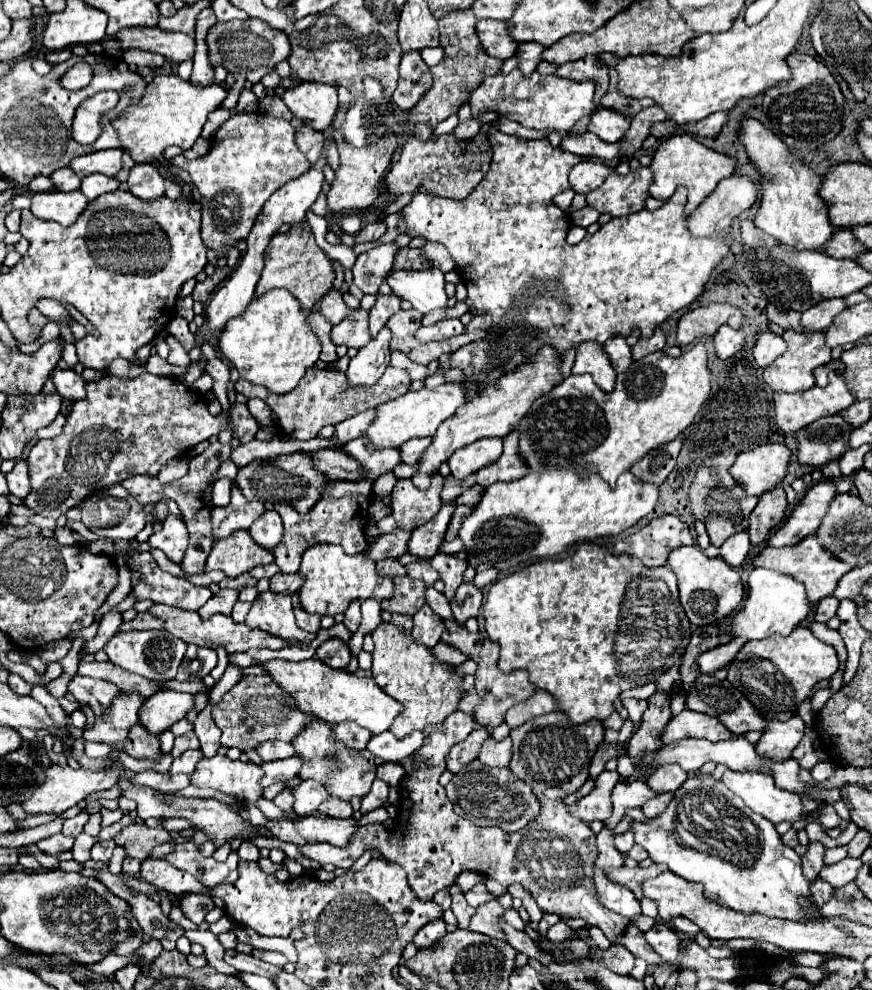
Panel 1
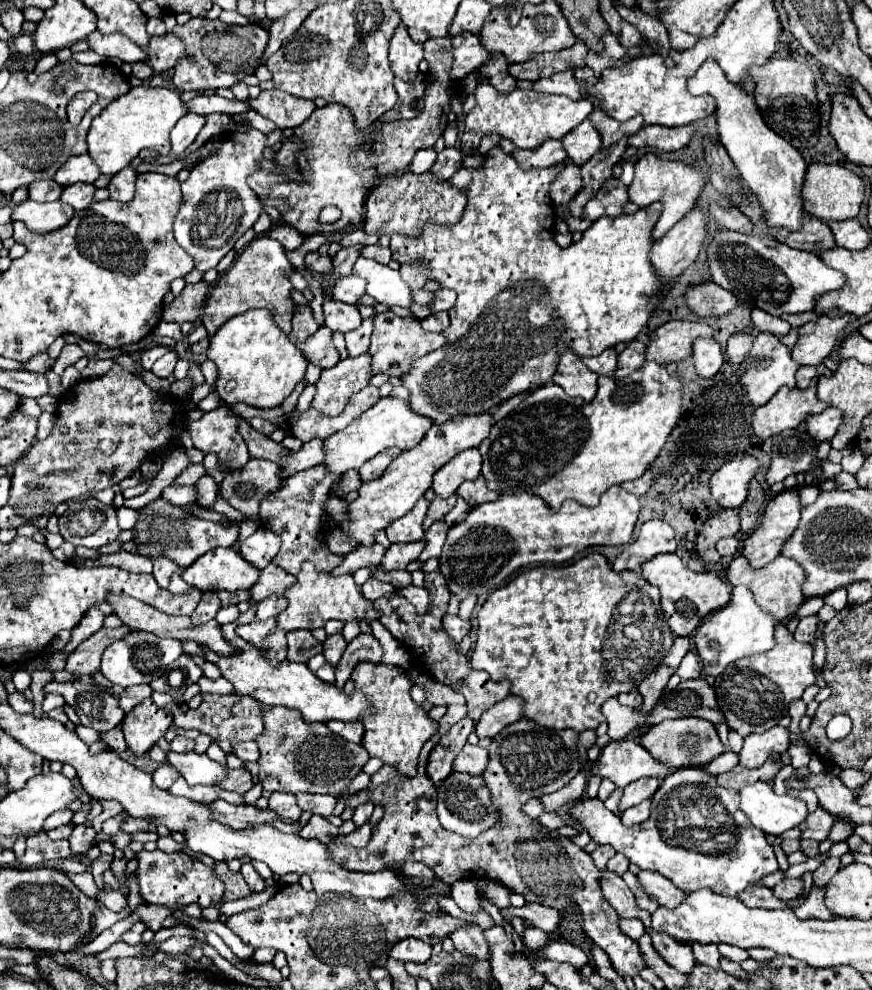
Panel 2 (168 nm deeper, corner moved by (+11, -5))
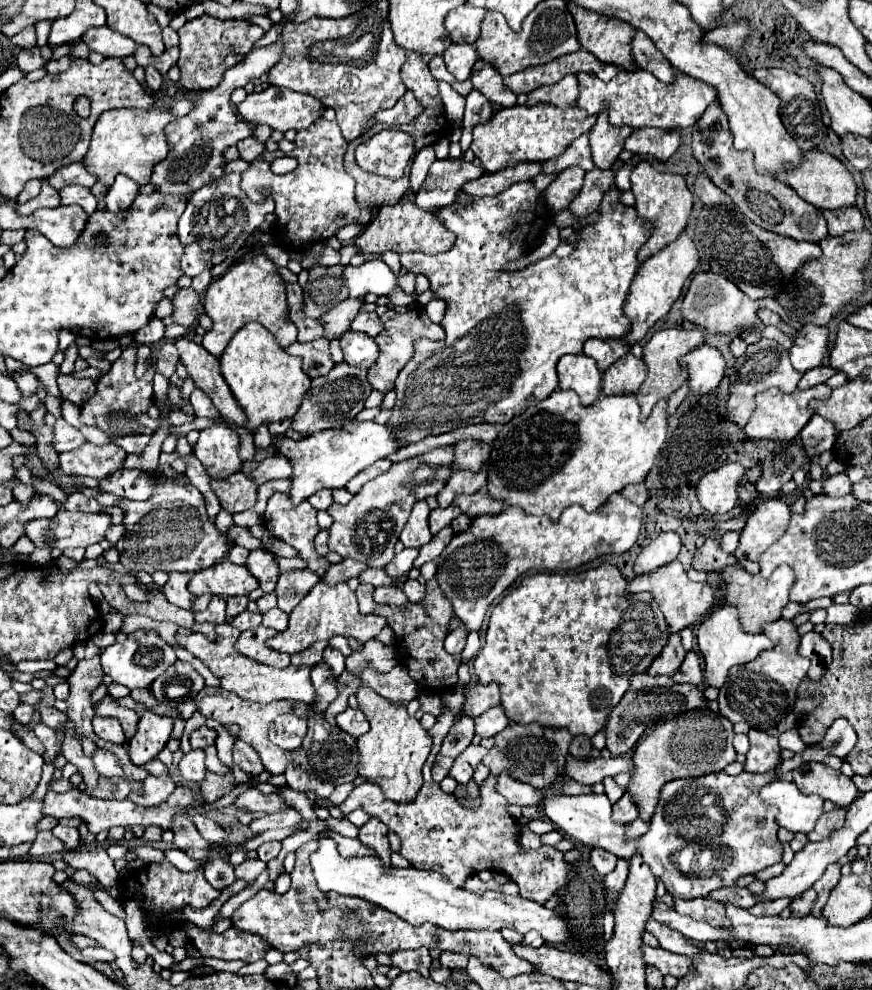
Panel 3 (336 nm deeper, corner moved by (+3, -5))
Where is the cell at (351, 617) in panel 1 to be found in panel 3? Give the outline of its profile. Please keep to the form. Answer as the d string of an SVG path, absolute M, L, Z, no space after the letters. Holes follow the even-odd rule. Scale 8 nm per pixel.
M330 646L324 650L324 662L330 664L330 668L332 668L332 672L334 672L336 678L344 672L344 660L346 660L346 656L340 650L330 648Z

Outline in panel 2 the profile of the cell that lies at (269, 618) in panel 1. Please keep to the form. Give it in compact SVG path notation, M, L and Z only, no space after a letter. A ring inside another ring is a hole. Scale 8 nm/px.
M254 620L246 626L236 626L236 634L246 642L252 642L272 664L280 664L286 660L286 636L276 628L276 620Z

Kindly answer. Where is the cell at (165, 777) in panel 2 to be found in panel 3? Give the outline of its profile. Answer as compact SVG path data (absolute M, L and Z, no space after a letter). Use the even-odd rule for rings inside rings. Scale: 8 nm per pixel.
M164 774L164 776L148 776L144 780L144 792L148 792L148 796L128 796L134 804L140 804L140 806L158 806L158 804L164 804L168 800L168 796L174 792L176 788L176 782L172 780L170 774Z

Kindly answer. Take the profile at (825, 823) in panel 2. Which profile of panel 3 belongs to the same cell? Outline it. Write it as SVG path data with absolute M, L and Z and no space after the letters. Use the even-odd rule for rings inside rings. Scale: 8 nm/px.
M834 808L830 812L824 812L816 822L816 828L812 832L808 832L808 838L812 842L822 840L824 836L828 836L830 832L834 832L836 828L840 828L844 824L844 816L846 816L844 808Z

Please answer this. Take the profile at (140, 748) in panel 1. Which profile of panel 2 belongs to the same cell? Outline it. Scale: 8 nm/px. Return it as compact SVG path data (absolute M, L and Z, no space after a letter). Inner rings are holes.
M114 728L114 730L110 730L110 732L100 732L100 738L102 738L104 744L108 744L114 752L124 752L124 750L128 750L120 728Z

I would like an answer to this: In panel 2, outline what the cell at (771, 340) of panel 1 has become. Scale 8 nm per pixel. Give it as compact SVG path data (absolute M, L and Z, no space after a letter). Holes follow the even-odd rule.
M734 334L734 336L730 336L730 338L728 338L728 344L726 344L726 356L728 356L732 362L736 362L736 364L744 362L746 354L748 354L750 348L752 348L752 342L754 342L752 336L744 336L744 334Z

